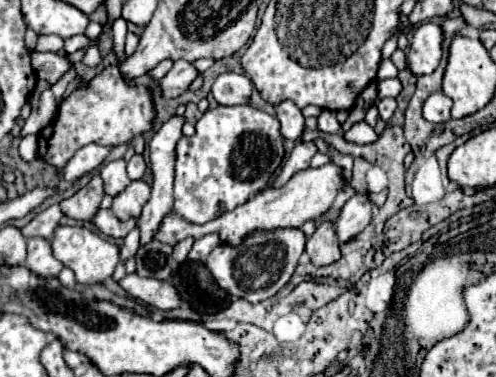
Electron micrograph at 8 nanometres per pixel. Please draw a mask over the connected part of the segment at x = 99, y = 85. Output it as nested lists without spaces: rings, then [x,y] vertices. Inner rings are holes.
[[[116,65],[104,67],[104,71],[90,79],[86,87],[76,89],[62,99],[54,123],[38,133],[38,159],[46,165],[64,167],[82,145],[88,145],[90,141],[106,147],[128,143],[134,135],[150,131],[154,117],[156,107],[152,89],[144,85],[126,85]]]

